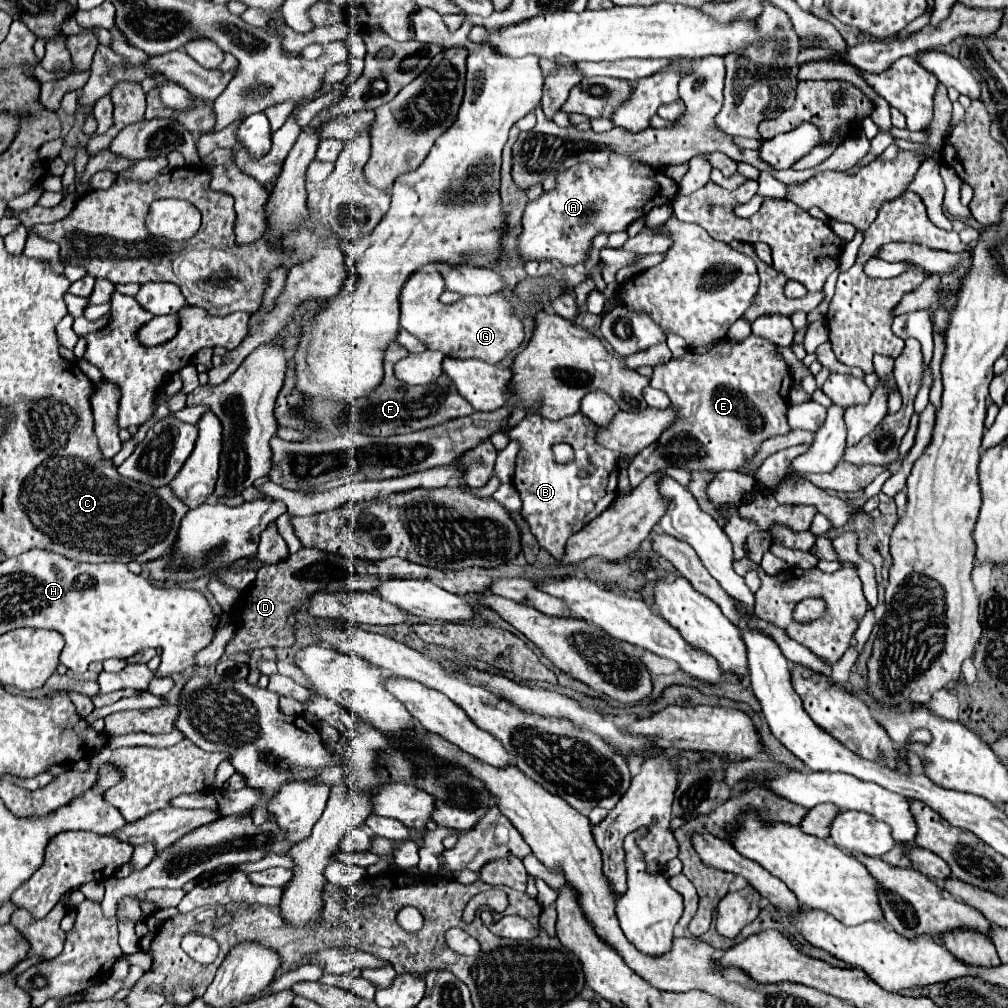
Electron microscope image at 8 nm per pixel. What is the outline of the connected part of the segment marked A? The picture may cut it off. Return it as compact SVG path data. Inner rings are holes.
M610 154L608 166L588 166L576 164L566 172L556 176L556 186L550 192L542 192L540 198L530 200L522 218L524 230L518 240L518 254L524 260L560 260L566 266L584 264L592 248L594 238L604 232L624 232L634 220L646 216L654 206L666 206L676 198L678 184L664 174L664 170L654 170L644 162L634 162L634 158L624 158L620 154Z

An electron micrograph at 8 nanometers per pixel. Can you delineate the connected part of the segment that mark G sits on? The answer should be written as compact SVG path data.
M428 264L410 276L410 280L404 284L402 294L400 294L400 326L404 330L408 330L410 334L414 334L416 338L424 340L428 344L428 350L440 350L446 356L460 358L460 360L478 358L478 360L484 360L488 364L498 364L500 360L504 360L512 350L516 350L522 344L522 340L524 340L522 318L514 312L512 304L504 296L500 296L500 294L494 294L494 296L462 296L454 304L442 304L438 300L438 296L442 292L444 292L444 278L434 264Z

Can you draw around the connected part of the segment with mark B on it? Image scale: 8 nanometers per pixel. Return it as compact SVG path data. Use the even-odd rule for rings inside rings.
M534 406L526 418L514 426L508 436L520 440L520 450L516 456L514 486L522 498L522 516L530 524L532 534L544 550L548 550L556 560L564 556L564 546L570 534L582 530L590 522L590 514L602 514L616 498L618 482L618 460L620 454L602 448L592 434L592 420L586 416L568 416L558 421L530 422L542 420L540 406ZM566 442L574 448L574 460L570 464L558 464L552 456L552 446ZM586 468L590 476L586 480L578 478L578 472Z

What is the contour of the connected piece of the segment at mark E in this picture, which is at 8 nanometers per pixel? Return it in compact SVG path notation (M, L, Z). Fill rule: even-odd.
M750 334L742 342L732 342L728 338L720 342L712 342L712 346L700 346L696 350L688 350L680 358L670 358L668 362L654 366L654 374L650 378L650 386L668 394L672 406L676 406L678 418L676 422L660 436L658 442L644 448L628 466L630 490L634 490L646 476L656 470L678 466L684 470L738 470L742 464L752 460L758 452L764 438L776 434L788 434L790 426L786 422L788 408L788 392L790 392L790 370L784 358L778 354L778 346L768 342L766 338L758 338Z

